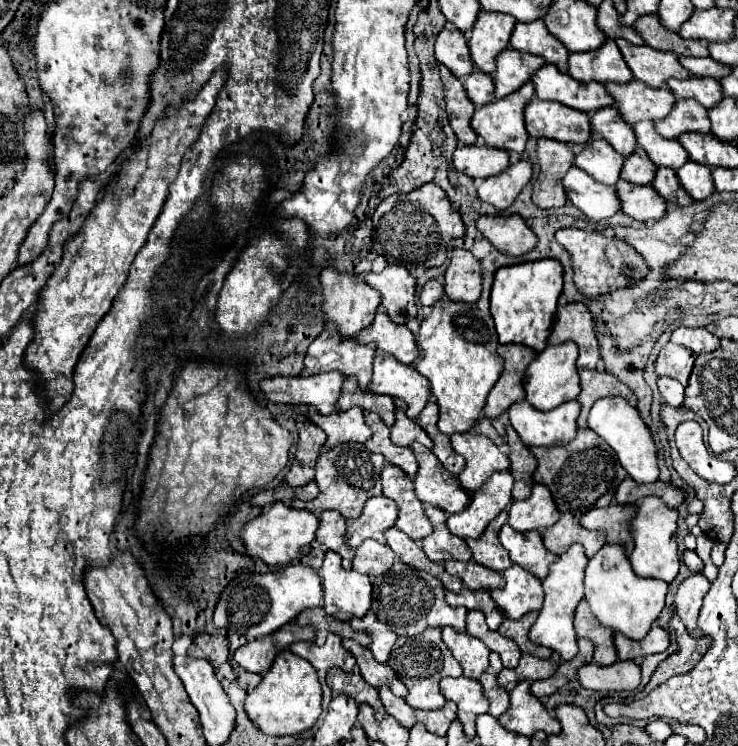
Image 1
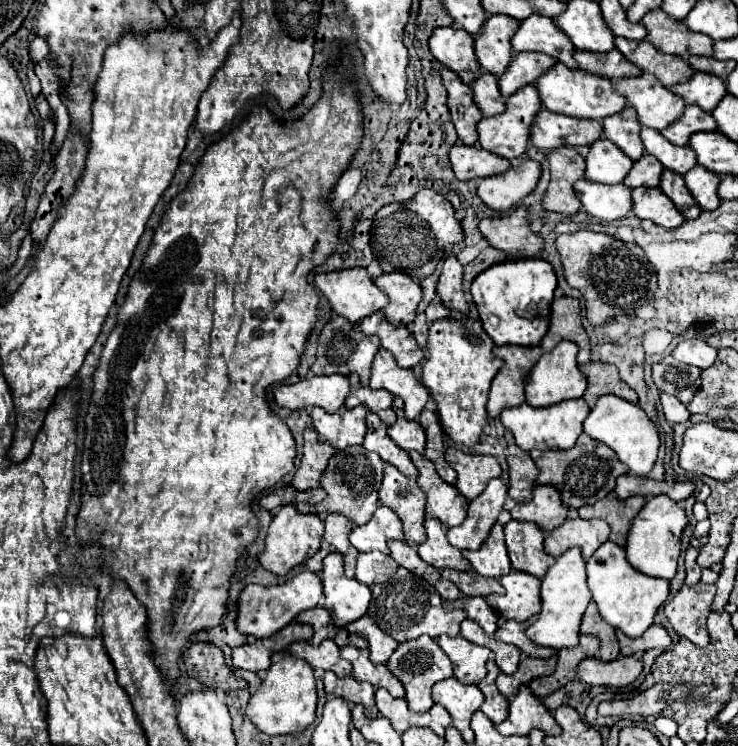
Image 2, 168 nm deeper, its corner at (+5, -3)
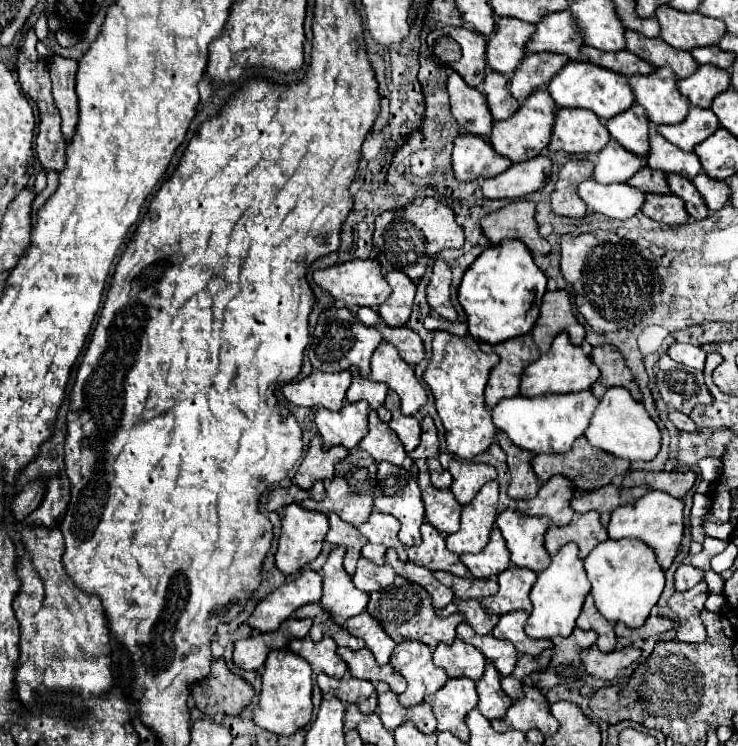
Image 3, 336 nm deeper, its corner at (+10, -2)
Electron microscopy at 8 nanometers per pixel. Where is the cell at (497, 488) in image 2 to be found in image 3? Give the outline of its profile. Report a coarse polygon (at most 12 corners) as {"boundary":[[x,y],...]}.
{"boundary":[[497,482],[463,506],[461,528],[447,536],[453,554],[487,546],[497,518]]}

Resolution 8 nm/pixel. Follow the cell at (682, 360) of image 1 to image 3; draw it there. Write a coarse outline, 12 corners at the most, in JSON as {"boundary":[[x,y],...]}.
{"boundary":[[671,360],[657,364],[657,390],[689,414],[711,404],[703,372]]}

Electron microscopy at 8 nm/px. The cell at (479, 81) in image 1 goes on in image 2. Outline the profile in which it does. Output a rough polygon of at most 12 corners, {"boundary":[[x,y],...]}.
{"boundary":[[496,75],[474,81],[474,101],[486,117],[506,111]]}

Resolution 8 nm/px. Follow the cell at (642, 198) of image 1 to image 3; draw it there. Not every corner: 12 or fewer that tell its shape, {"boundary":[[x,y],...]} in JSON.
{"boundary":[[647,194],[641,212],[679,226],[689,220],[675,194]]}

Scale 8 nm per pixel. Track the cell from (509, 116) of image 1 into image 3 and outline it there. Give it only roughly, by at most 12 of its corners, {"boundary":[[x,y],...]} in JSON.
{"boundary":[[537,88],[511,118],[493,122],[493,150],[511,162],[549,144],[553,98]]}

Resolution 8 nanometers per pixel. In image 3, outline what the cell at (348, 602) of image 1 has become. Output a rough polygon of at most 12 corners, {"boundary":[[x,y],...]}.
{"boundary":[[337,546],[321,568],[321,608],[337,624],[361,614],[369,596],[353,586]]}

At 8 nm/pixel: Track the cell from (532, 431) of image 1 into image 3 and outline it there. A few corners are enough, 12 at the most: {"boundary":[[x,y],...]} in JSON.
{"boundary":[[589,390],[499,402],[493,424],[529,452],[567,452],[599,400]]}

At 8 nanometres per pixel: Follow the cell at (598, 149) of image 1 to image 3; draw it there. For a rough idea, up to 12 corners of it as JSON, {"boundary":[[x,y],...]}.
{"boundary":[[615,140],[599,152],[593,178],[627,182],[643,164]]}

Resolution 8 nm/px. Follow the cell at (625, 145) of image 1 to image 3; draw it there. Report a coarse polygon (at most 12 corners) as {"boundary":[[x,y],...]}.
{"boundary":[[639,104],[607,120],[629,152],[649,152],[649,120]]}

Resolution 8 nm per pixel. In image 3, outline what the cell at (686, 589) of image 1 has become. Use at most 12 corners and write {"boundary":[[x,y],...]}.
{"boundary":[[707,582],[669,598],[679,618],[677,640],[701,644],[707,640],[699,618]]}

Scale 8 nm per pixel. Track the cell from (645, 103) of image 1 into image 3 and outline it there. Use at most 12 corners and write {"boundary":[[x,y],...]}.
{"boundary":[[669,68],[627,78],[653,124],[677,124],[689,102]]}

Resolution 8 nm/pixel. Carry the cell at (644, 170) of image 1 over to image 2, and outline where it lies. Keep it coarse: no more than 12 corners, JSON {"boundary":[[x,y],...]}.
{"boundary":[[646,153],[624,179],[630,189],[658,187],[662,163]]}

